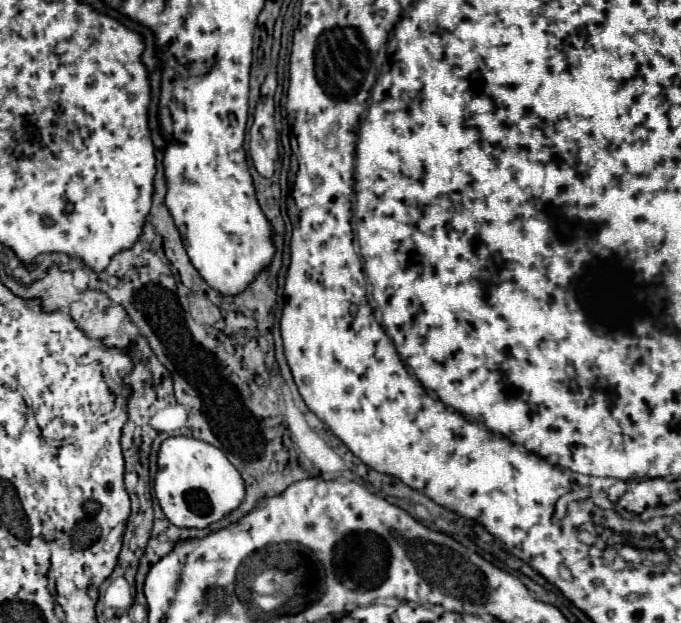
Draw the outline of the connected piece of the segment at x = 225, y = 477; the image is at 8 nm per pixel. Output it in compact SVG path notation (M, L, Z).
M170 436L158 450L154 492L164 516L174 526L206 528L240 506L244 500L244 480L220 448L188 436Z

